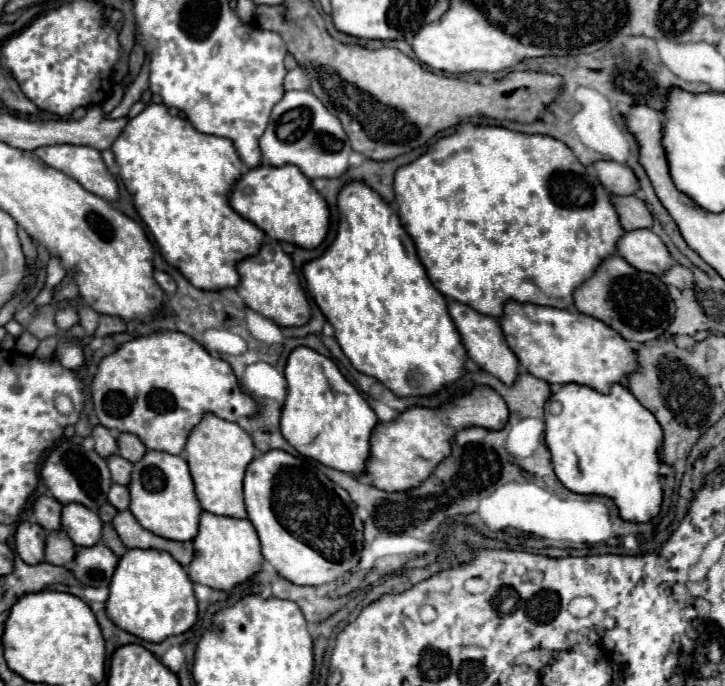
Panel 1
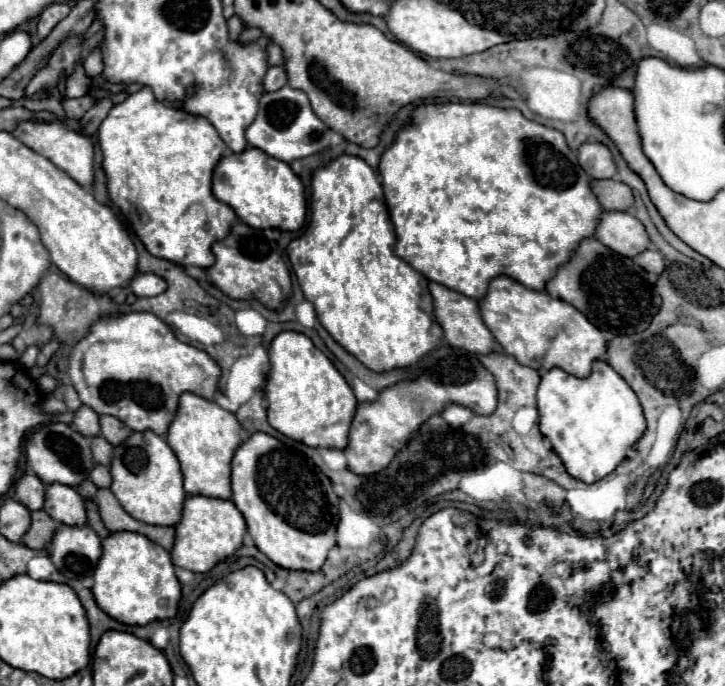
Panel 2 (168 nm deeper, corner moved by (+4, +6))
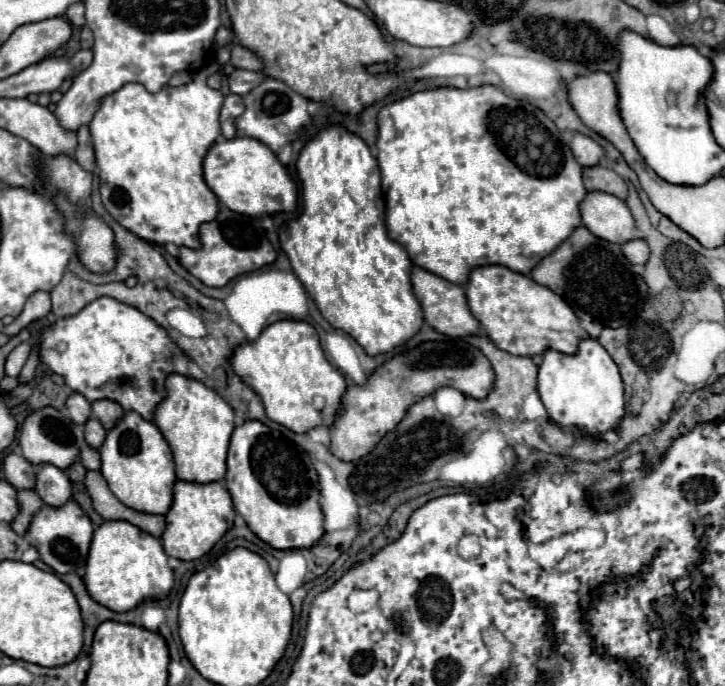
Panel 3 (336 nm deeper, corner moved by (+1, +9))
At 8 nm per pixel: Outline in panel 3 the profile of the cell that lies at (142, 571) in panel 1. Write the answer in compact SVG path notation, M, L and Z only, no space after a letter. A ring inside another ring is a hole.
M125 520L103 522L91 538L91 548L85 564L85 586L95 602L115 612L127 612L143 600L165 598L173 588L173 570L167 564L167 554L161 540L127 524Z

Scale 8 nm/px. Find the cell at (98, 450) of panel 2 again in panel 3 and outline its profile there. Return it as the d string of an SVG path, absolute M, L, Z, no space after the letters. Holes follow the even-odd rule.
M91 416L91 420L87 420L85 424L85 440L89 446L93 448L101 448L103 440L105 440L107 430L103 428L103 424L99 424L99 420L95 420L95 416Z

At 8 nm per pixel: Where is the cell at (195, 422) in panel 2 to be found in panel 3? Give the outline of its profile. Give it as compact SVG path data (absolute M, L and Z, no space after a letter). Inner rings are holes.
M175 372L167 374L165 392L167 396L157 404L153 422L171 448L177 478L201 484L223 480L229 438L235 428L233 408L201 380Z

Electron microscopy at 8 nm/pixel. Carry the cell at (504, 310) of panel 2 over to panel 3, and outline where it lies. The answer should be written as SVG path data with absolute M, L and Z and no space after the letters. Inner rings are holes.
M491 264L473 268L465 284L465 296L471 314L479 320L491 342L515 356L535 356L543 354L547 348L575 354L579 338L587 336L585 330L579 328L575 312L561 296L507 266Z

